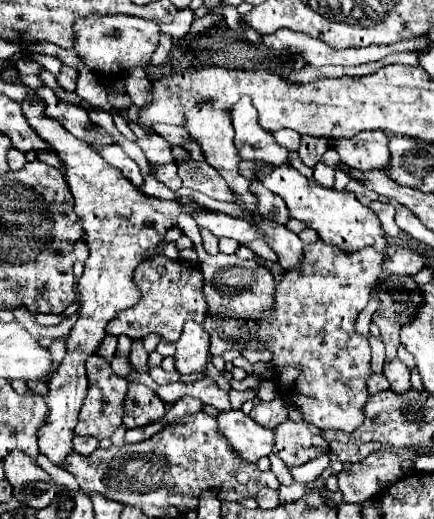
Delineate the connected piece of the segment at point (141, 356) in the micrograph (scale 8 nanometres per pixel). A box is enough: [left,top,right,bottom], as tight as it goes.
[130,340,148,370]

